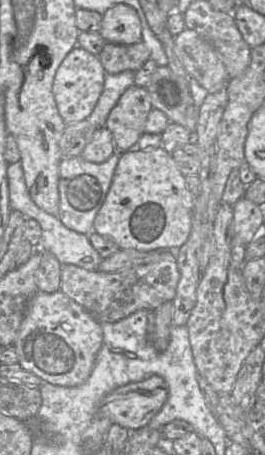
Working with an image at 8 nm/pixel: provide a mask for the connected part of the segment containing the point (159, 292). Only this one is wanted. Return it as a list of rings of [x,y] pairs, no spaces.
[[[161,251],[155,261],[116,272],[88,271],[73,264],[62,266],[60,291],[81,305],[100,323],[113,323],[139,310],[155,310],[161,304],[172,301],[176,294],[180,273],[176,251]]]

